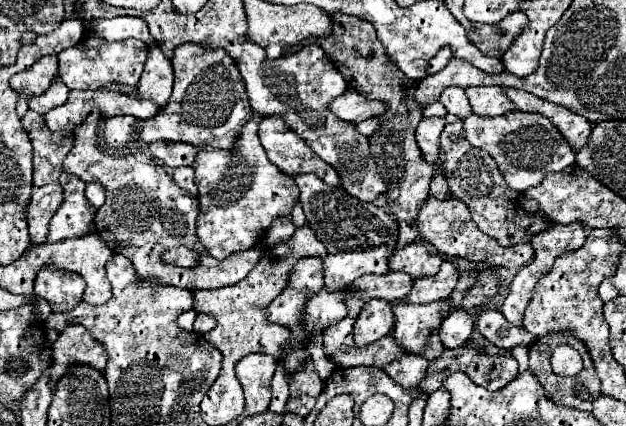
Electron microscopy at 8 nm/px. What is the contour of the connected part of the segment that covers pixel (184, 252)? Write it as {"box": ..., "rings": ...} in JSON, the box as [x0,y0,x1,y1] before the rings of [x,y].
{"box":[162,247,200,267],"rings":[[[176,247],[176,249],[168,249],[162,253],[162,261],[164,263],[172,263],[178,267],[198,267],[200,265],[200,255],[194,249],[188,247]]]}

